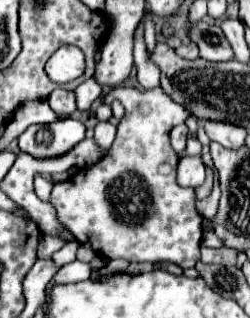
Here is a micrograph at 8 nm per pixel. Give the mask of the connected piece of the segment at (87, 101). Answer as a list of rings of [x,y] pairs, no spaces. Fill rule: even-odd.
[[[90,77],[78,89],[74,89],[74,95],[76,95],[76,101],[78,101],[78,109],[86,111],[102,95],[102,87],[94,77]]]

